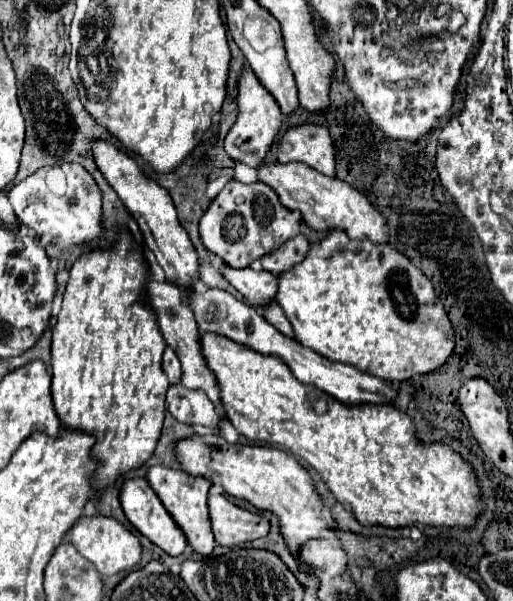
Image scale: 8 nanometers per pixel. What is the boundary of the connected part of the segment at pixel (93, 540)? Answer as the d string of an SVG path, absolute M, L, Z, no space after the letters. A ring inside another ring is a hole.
M100 514L82 516L74 524L74 528L70 530L70 540L74 542L74 546L80 550L80 554L84 558L88 558L90 562L96 564L96 568L102 576L112 576L112 574L130 570L142 558L140 540L128 528L124 528L116 518L106 518L106 516L100 516Z

